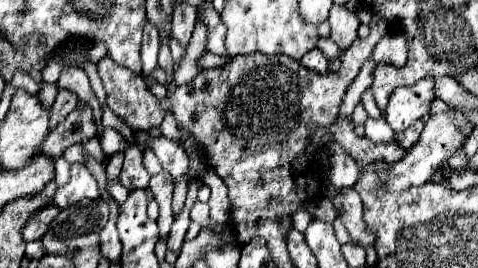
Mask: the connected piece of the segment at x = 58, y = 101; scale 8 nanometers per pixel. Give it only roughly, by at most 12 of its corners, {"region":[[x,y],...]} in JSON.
{"region":[[59,90],[49,114],[49,130],[57,126],[71,110],[77,98],[69,90]]}

